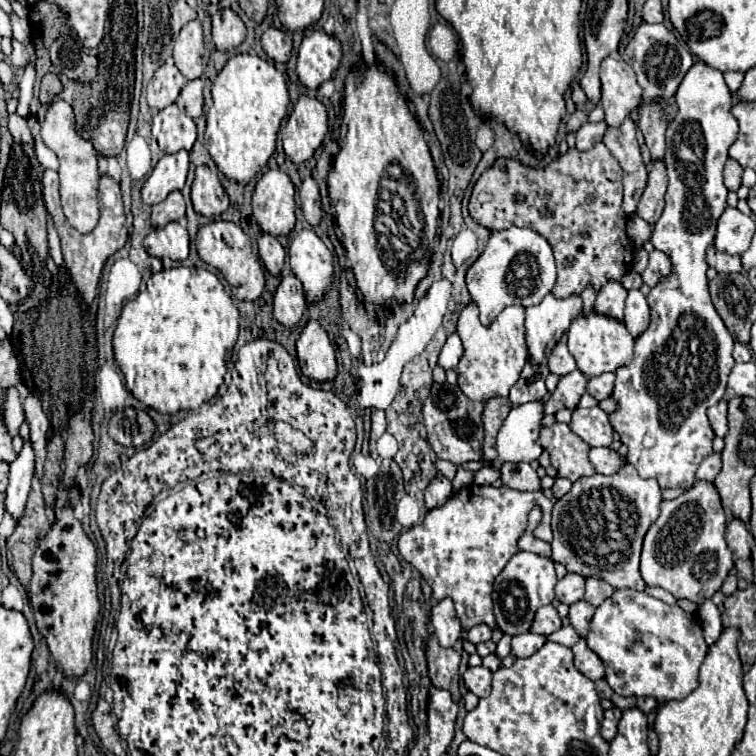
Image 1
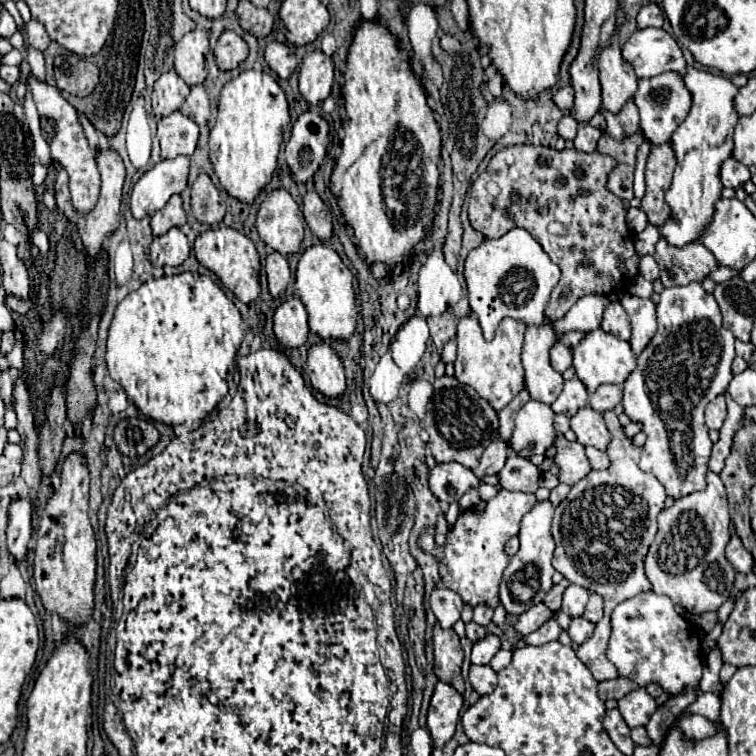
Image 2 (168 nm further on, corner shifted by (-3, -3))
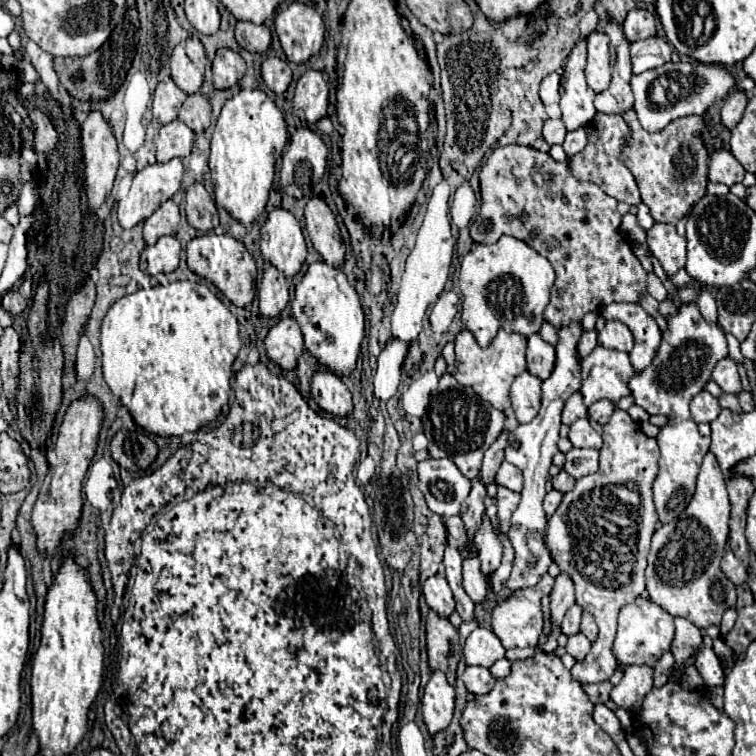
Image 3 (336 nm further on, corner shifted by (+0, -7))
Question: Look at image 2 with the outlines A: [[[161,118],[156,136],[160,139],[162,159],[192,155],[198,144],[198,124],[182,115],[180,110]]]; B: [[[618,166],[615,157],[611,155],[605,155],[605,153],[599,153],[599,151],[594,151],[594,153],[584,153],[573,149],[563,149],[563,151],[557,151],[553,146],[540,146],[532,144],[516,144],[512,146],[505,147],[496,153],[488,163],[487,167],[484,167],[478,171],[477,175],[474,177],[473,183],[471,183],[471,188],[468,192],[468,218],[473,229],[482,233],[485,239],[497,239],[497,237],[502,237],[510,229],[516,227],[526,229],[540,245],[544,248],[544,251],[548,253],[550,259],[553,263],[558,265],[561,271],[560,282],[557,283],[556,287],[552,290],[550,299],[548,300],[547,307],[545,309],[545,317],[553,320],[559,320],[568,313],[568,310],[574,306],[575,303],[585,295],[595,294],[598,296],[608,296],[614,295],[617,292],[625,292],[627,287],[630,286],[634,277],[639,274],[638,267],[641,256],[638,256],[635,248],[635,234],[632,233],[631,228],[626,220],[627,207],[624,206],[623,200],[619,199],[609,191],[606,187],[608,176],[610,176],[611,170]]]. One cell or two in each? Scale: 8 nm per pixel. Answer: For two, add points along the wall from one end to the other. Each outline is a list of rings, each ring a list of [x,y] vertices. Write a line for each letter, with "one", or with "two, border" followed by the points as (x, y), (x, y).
A: one
B: one

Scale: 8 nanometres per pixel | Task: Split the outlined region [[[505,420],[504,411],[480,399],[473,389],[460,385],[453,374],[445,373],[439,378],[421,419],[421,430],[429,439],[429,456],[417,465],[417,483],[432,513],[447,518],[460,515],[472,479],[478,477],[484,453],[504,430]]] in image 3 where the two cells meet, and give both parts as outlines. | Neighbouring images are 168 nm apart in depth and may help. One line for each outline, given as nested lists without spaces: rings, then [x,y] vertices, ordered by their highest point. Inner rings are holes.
[[[445,373],[430,396],[429,406],[421,419],[421,430],[429,439],[430,457],[447,457],[463,476],[472,480],[478,477],[485,451],[504,430],[505,420],[504,411],[480,399],[473,389],[460,385],[453,374]]]
[[[428,456],[417,465],[419,489],[428,509],[441,517],[460,515],[460,507],[467,499],[472,480],[463,476],[453,461]]]

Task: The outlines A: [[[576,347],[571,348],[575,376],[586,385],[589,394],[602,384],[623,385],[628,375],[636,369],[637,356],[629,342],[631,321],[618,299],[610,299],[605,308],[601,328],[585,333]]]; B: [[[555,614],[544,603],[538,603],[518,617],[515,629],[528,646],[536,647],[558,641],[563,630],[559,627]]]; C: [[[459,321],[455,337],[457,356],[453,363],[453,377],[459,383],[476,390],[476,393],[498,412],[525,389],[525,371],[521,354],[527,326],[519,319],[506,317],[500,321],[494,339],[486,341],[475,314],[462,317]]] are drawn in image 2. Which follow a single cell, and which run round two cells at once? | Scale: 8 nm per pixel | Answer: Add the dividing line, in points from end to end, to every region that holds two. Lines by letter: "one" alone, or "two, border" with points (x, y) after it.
A: two, border (600, 328), (614, 335), (628, 341)
B: two, border (555, 616), (536, 630), (523, 636)
C: one

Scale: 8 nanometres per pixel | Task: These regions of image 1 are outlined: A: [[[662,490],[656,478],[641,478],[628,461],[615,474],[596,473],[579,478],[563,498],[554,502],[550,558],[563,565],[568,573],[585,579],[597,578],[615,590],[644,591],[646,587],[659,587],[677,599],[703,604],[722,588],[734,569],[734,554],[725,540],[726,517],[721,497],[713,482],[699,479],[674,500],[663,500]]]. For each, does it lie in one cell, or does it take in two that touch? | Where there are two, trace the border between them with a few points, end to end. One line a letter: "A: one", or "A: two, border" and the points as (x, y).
A: two, border (662, 499), (659, 503), (658, 516), (644, 534), (639, 554), (639, 573), (646, 586)

